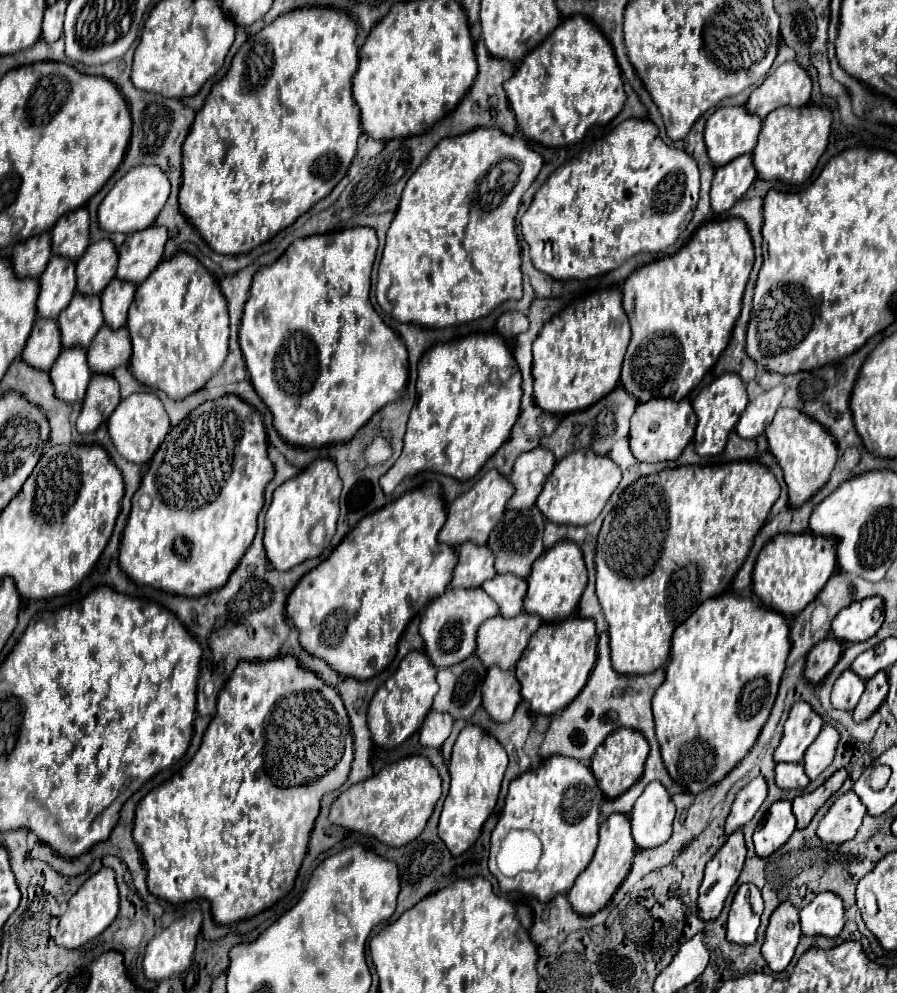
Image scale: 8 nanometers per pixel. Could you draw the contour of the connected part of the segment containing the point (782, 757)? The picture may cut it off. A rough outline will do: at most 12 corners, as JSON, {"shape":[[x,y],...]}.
{"shape":[[796,702],[774,752],[776,762],[802,762],[822,718]]}

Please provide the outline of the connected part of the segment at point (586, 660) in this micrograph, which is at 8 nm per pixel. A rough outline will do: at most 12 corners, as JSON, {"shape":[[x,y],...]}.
{"shape":[[592,618],[542,624],[516,664],[532,714],[564,710],[596,662]]}

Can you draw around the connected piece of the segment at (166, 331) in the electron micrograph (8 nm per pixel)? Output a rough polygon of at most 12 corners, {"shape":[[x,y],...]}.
{"shape":[[190,254],[128,314],[130,370],[182,400],[228,352],[228,308]]}

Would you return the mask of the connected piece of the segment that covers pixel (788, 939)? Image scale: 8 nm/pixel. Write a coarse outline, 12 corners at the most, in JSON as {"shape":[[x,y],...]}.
{"shape":[[798,908],[774,910],[762,956],[788,966],[800,936]]}

